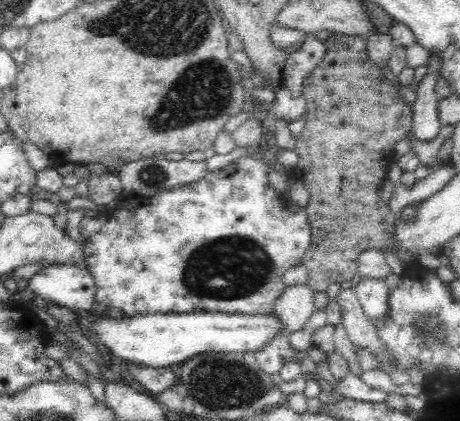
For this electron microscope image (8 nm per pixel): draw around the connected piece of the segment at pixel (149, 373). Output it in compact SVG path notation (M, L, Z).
M134 364L126 365L128 369L124 369L124 376L128 381L138 382L150 396L156 397L179 384L177 371L172 367L154 369Z

